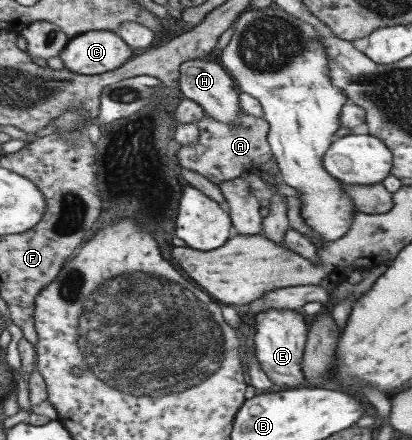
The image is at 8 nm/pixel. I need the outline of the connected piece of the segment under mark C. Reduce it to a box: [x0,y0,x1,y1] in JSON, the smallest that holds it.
[59,30,132,75]

